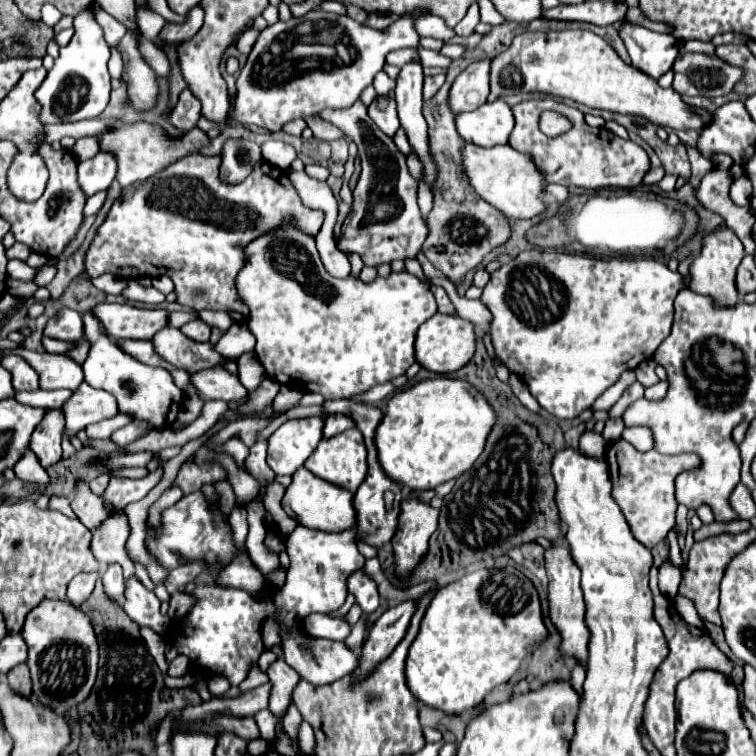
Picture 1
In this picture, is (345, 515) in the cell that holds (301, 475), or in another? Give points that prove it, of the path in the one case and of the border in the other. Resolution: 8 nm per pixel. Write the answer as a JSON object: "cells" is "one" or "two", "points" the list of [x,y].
{"cells":"one","points":[[308,501],[339,508]]}

